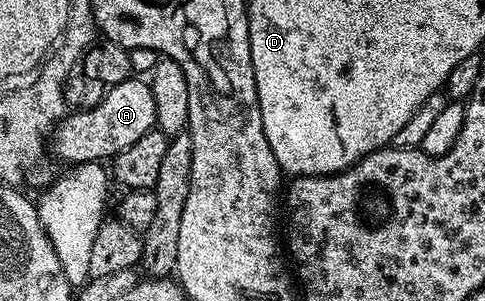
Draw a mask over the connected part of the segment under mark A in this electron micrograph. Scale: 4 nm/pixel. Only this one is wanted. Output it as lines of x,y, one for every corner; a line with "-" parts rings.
131,77
109,88
101,102
86,111
74,110
66,114
53,129
51,151
65,163
78,165
112,160
123,149
135,145
139,137
157,126
155,97
151,97
148,82
141,77

